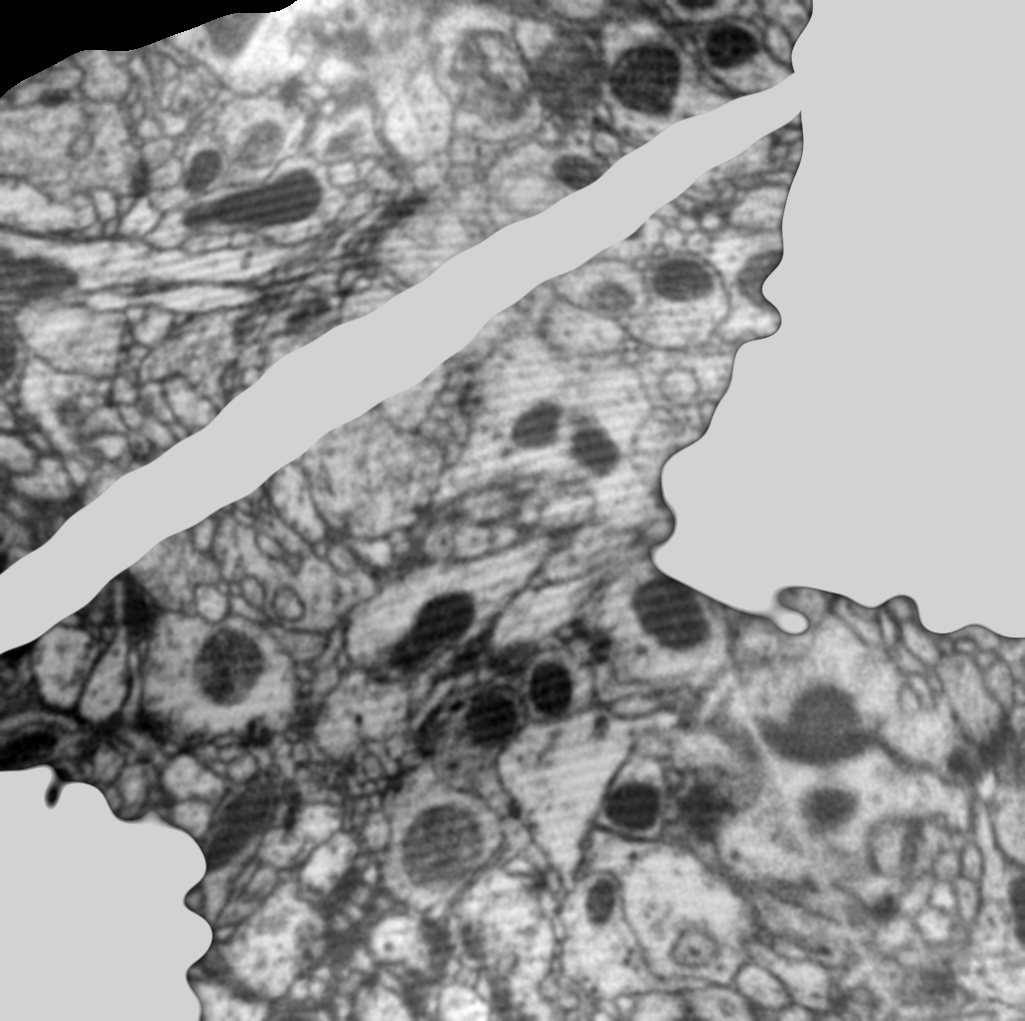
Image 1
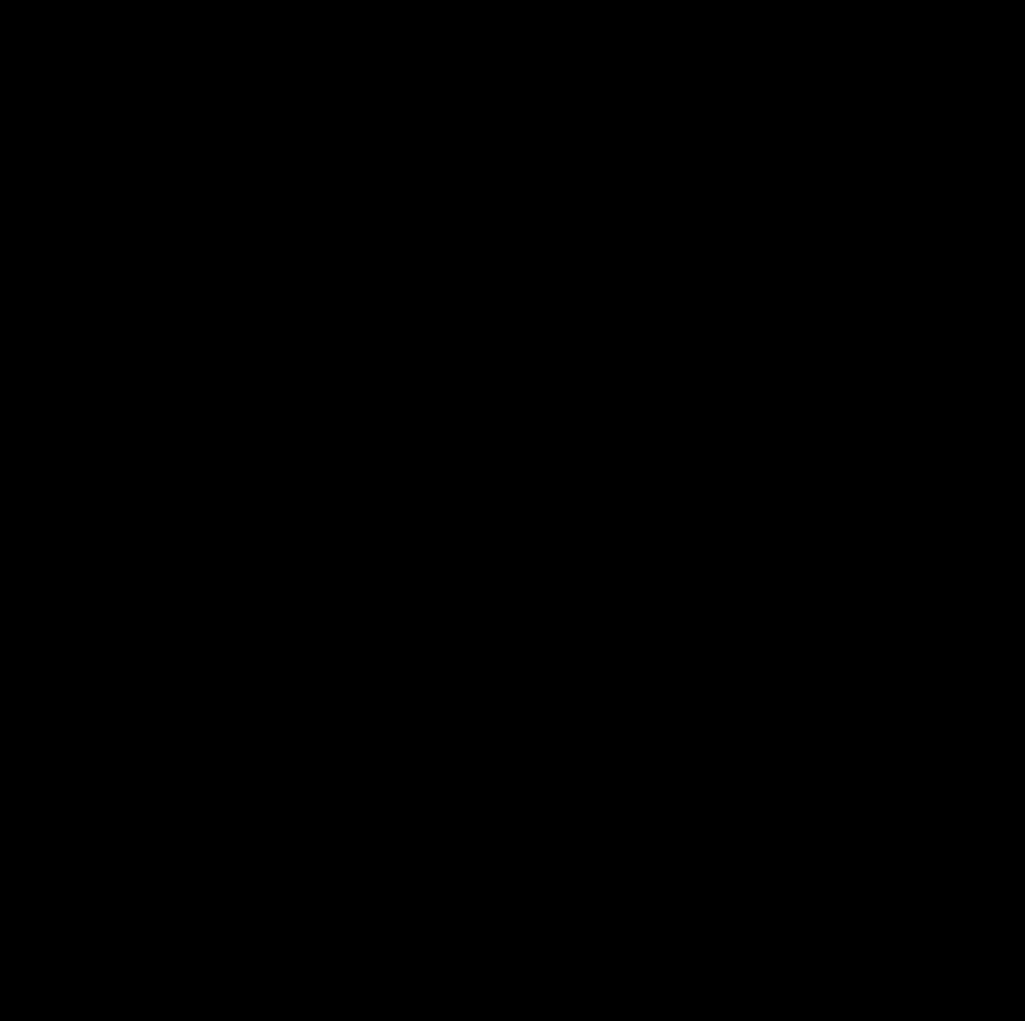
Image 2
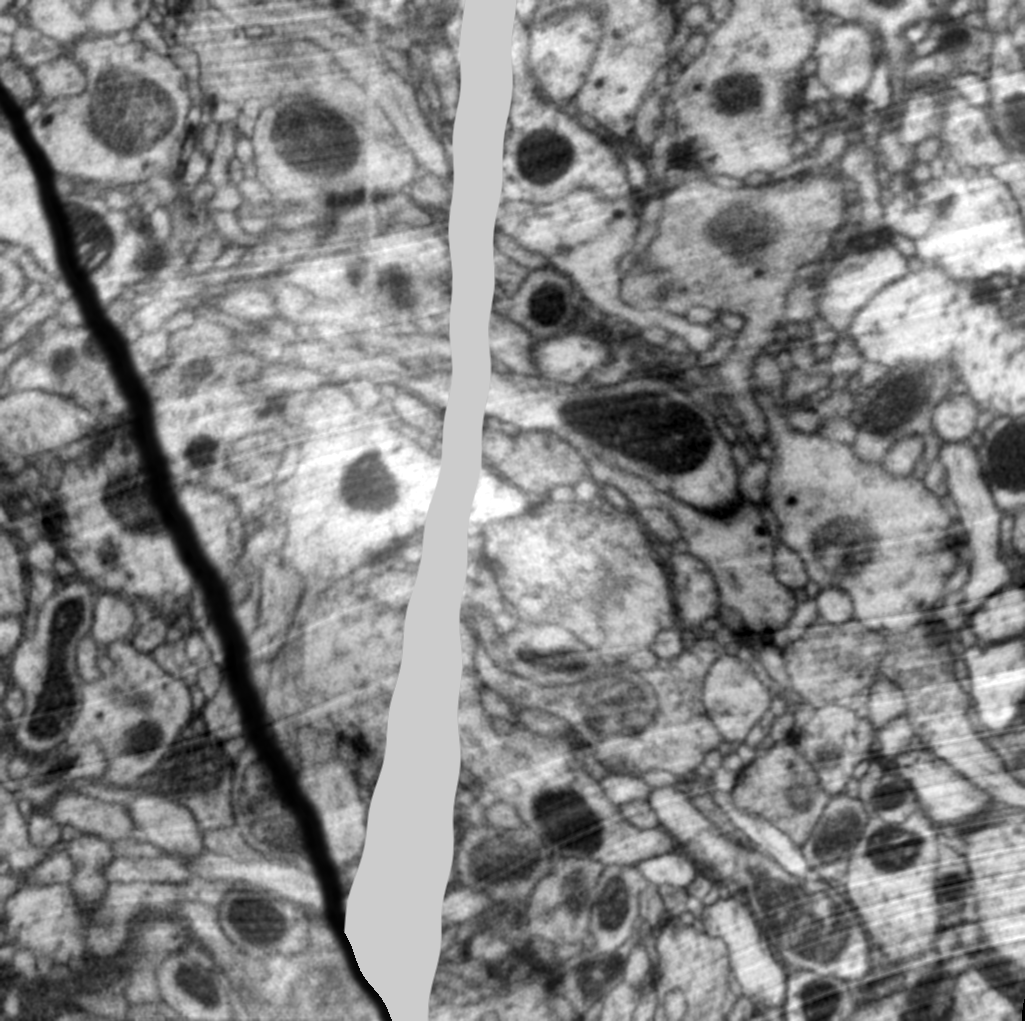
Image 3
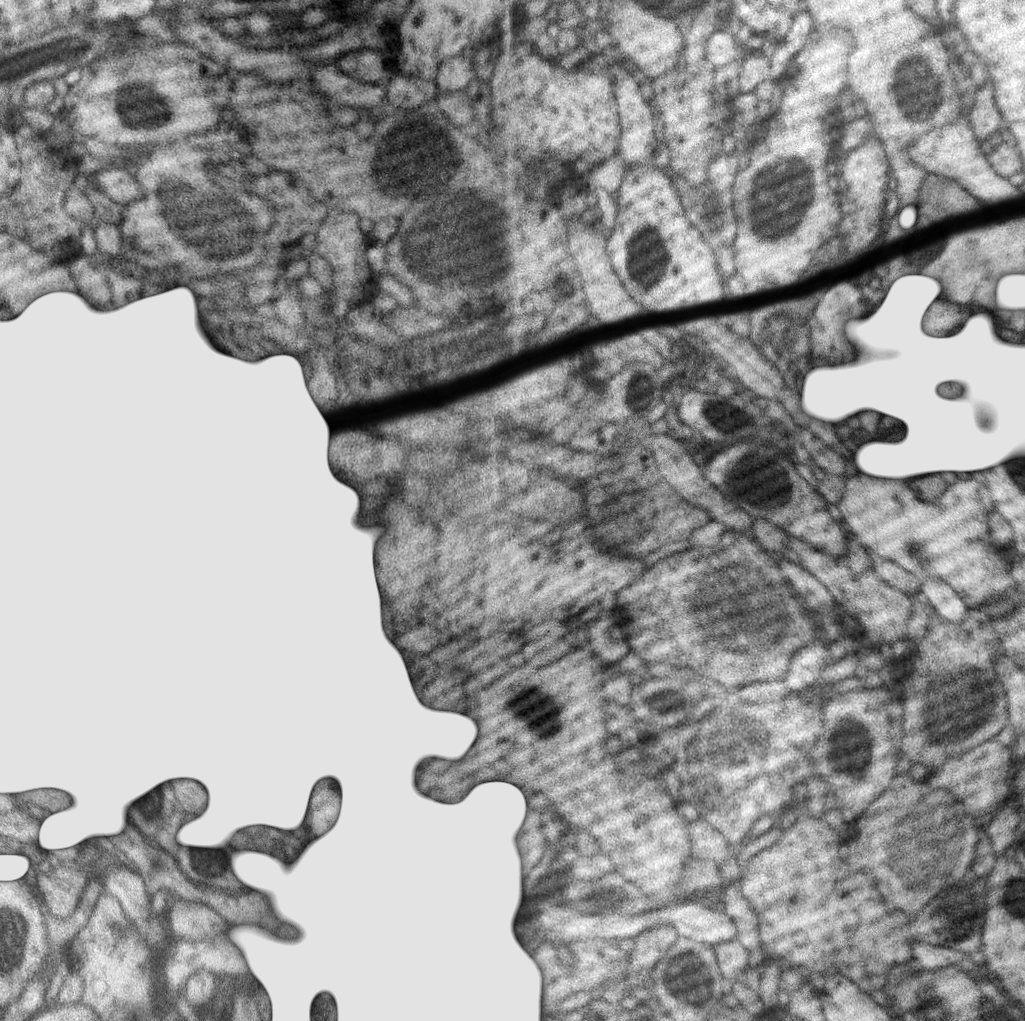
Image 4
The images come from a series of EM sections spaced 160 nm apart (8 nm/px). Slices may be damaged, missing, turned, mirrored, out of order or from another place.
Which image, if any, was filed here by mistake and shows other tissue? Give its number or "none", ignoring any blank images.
none

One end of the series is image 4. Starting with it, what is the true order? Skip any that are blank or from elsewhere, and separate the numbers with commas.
4, 3, 1

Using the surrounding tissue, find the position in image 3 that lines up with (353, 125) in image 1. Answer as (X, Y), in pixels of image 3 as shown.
(476, 866)

